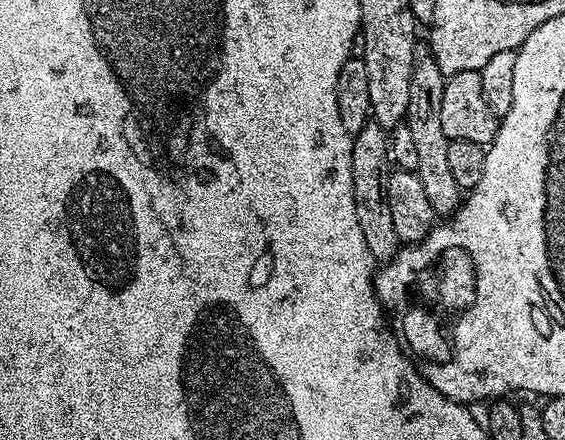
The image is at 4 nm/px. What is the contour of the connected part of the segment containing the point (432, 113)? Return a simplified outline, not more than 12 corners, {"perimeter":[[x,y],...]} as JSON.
{"perimeter":[[418,44],[404,125],[419,183],[445,219],[463,190],[443,135],[443,87],[428,44]]}

